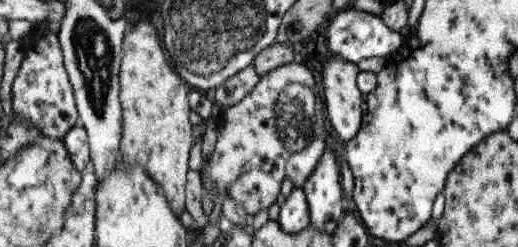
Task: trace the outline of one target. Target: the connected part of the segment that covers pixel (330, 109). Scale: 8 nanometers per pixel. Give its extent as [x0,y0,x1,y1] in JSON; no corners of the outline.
[322,54,362,141]

